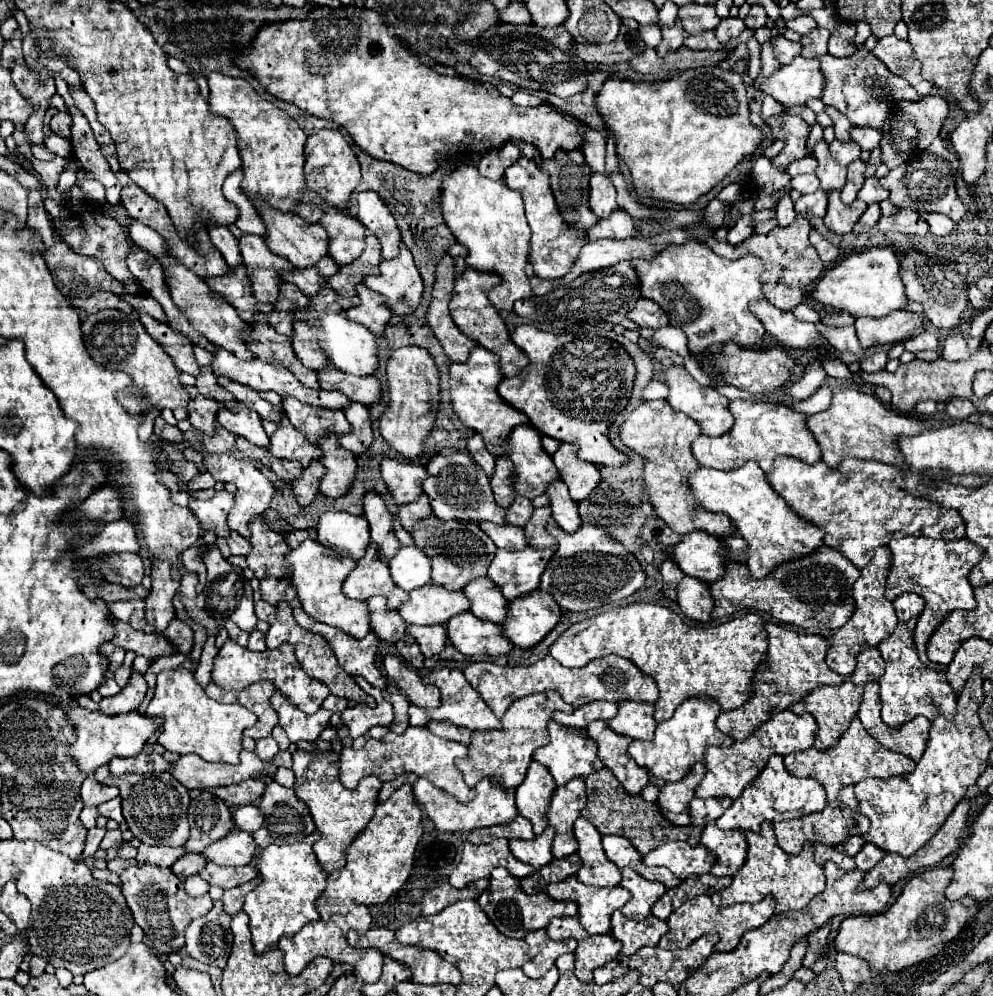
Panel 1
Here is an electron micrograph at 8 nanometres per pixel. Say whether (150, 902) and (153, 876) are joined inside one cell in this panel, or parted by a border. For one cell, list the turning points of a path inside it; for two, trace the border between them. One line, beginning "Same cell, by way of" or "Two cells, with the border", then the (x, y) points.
Same cell, by way of (150, 889)

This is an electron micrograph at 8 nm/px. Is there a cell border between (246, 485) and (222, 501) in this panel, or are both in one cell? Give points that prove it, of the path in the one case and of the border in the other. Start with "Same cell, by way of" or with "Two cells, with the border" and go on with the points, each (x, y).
Two cells, with the border (230, 532), (227, 519), (228, 514), (230, 513), (230, 510), (233, 508), (234, 505), (234, 495)

